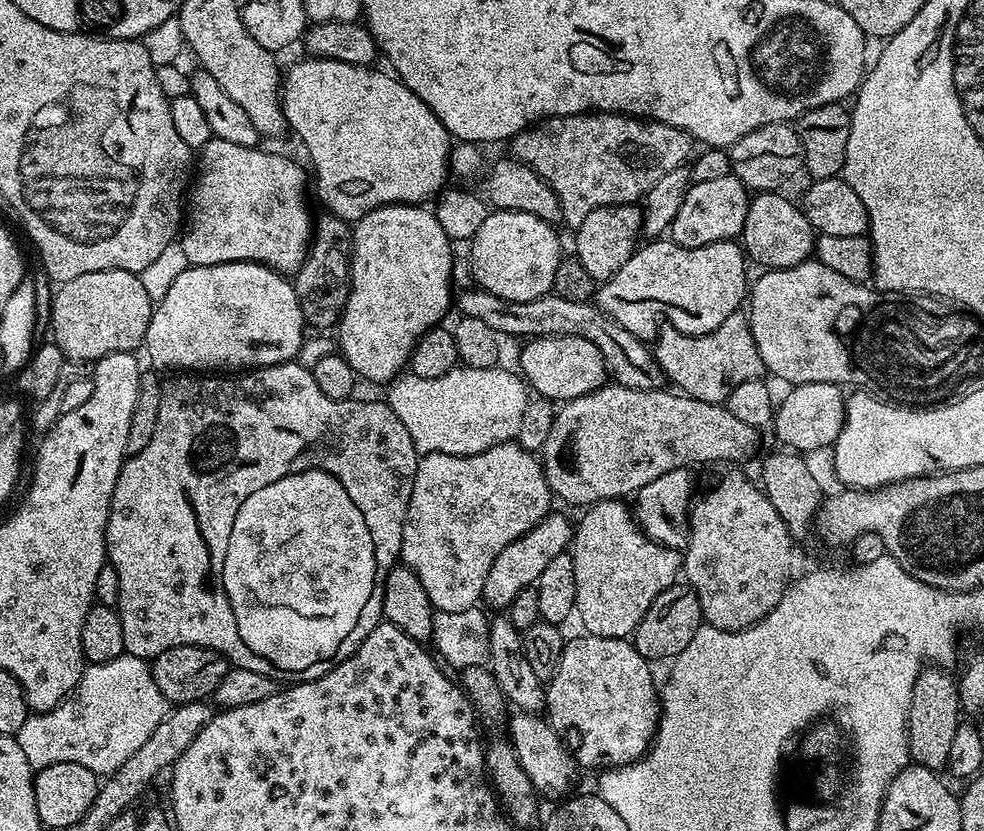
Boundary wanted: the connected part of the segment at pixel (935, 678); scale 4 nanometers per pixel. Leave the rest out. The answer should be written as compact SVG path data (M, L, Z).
M944 666L921 668L910 694L910 714L908 715L908 754L915 763L933 770L948 767L950 745L954 742L954 730L962 722L960 690L955 675L951 676Z

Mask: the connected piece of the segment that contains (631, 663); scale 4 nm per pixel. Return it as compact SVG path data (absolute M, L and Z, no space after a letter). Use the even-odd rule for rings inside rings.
M579 635L565 643L556 672L547 681L546 719L555 732L565 737L576 732L580 741L574 747L574 755L581 769L611 770L632 764L648 751L660 724L660 698L657 685L656 688L652 685L649 661L644 660L642 654L638 654L635 643L627 639Z

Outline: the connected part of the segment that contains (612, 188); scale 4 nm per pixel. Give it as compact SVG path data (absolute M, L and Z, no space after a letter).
M590 111L579 112L573 116L549 116L548 119L539 121L535 127L529 126L525 128L524 131L519 132L518 135L513 136L510 141L510 147L512 147L511 155L515 157L515 159L519 160L521 164L525 164L526 167L533 168L534 171L552 187L560 203L560 215L563 223L568 223L570 226L569 229L575 230L582 226L582 222L586 218L586 214L590 214L590 210L601 208L602 206L636 204L637 202L643 201L644 196L650 190L650 186L654 186L654 182L662 182L662 178L666 178L666 174L670 174L670 170L678 170L689 163L690 157L693 155L692 147L694 147L694 141L692 135L684 131L683 128L659 124L657 120L626 116L618 112Z

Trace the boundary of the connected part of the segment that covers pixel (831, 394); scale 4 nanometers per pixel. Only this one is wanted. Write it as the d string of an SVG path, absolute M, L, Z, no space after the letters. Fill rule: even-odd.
M814 382L798 384L784 401L776 404L774 429L785 449L797 454L820 452L823 448L831 449L835 445L838 434L844 429L846 396L841 385L830 382Z

